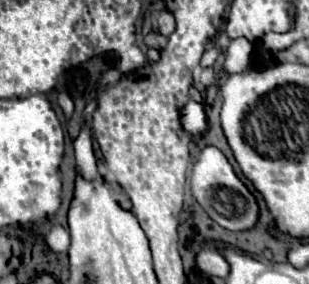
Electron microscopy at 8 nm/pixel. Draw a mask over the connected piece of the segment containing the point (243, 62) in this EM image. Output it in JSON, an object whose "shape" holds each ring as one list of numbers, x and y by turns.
{"shape":[[243,37,233,39,226,51,225,71,227,71,227,76,246,70,251,53,253,53,253,45,247,39]]}

